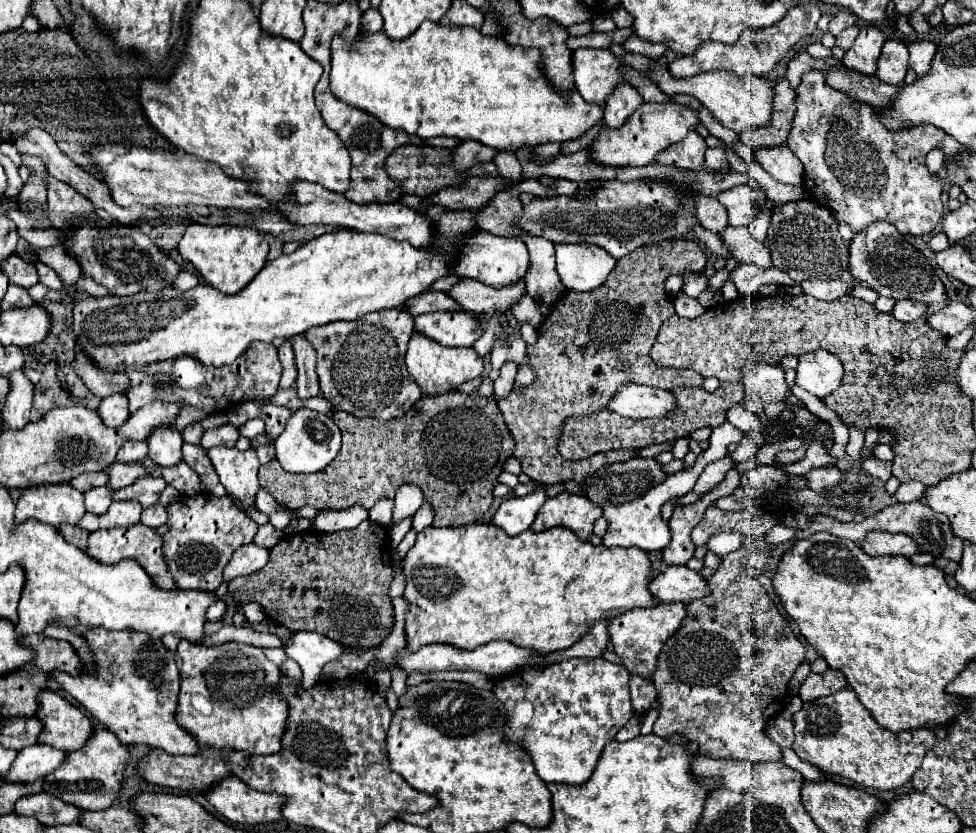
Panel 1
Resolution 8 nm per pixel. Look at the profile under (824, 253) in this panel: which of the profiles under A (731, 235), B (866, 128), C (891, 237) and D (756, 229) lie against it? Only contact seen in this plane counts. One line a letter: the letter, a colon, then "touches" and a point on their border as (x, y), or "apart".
A: touches (770, 253)
B: touches (824, 207)
C: touches (848, 257)
D: touches (768, 224)

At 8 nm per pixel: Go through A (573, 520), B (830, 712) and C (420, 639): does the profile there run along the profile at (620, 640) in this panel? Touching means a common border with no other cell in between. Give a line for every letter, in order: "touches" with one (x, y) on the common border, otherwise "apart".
A: apart
B: apart
C: touches (631, 609)

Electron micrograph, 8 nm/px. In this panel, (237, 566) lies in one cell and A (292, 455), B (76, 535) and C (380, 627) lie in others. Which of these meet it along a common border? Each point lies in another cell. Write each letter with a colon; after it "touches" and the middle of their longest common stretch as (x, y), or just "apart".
A: apart
B: apart
C: touches (255, 571)

